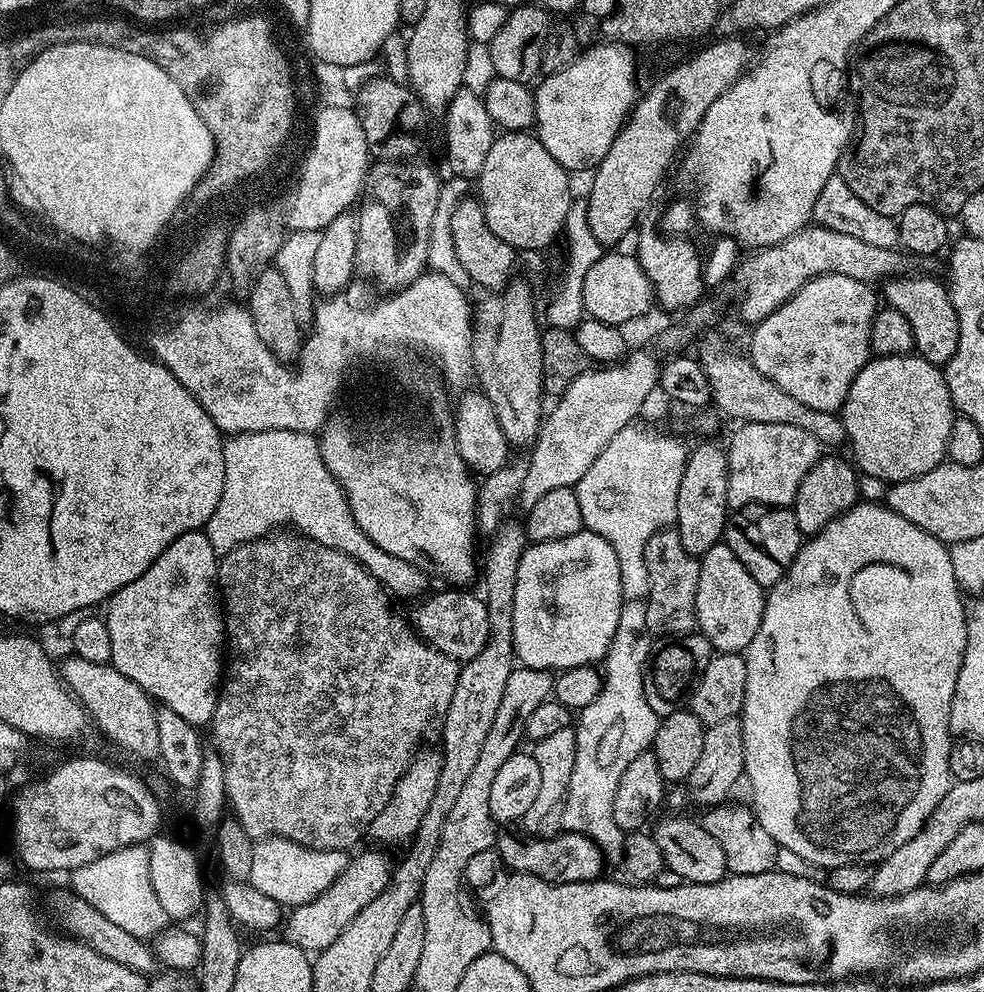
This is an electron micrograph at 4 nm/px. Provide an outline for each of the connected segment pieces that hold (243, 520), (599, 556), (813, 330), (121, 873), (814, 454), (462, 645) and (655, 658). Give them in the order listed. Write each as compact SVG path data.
M262 430L261 432L242 432L229 435L227 439L224 440L224 485L222 486L222 498L218 498L218 510L214 510L214 514L210 514L210 518L206 525L206 531L210 538L210 546L214 546L217 557L225 556L230 550L234 550L246 542L258 540L261 536L267 536L269 532L283 529L285 526L299 532L301 536L309 536L314 542L322 542L322 546L330 546L334 550L342 550L342 554L346 554L350 558L354 558L358 561L375 580L380 581L380 583L384 585L389 593L395 594L395 592L397 592L400 596L416 596L412 598L420 598L429 591L429 573L424 572L418 566L414 566L402 558L394 558L394 554L386 554L386 550L374 546L374 542L370 542L370 538L366 538L366 534L362 534L358 522L354 522L354 514L348 505L348 496L344 493L344 487L336 481L334 474L330 474L330 470L326 470L326 462L322 462L320 441L313 433L299 432L298 430Z
M581 530L566 538L546 542L532 542L524 549L518 562L518 582L514 582L514 656L525 668L563 670L574 666L596 666L608 653L614 630L618 628L618 614L625 602L620 573L620 555L598 534Z
M842 274L819 276L806 282L798 294L791 296L786 303L778 306L778 310L751 329L752 337L748 340L746 352L752 365L762 370L774 386L782 386L786 394L814 410L836 412L843 409L846 394L854 378L868 365L872 351L870 326L878 311L878 296L872 293L872 288L871 283L846 278Z
M131 844L129 848L105 852L94 858L94 862L86 862L86 866L75 868L70 873L70 880L71 891L86 898L94 910L106 914L110 922L122 926L122 930L127 930L129 934L151 938L157 936L163 928L169 927L166 910L162 910L162 902L158 902L154 886L150 886L150 858L145 845Z
M778 422L741 423L740 428L726 444L728 453L728 506L732 510L744 510L749 506L771 506L787 508L796 500L798 486L802 486L802 478L813 468L822 455L822 445L806 430L798 430L798 426L782 426Z
M472 590L444 591L448 592L433 591L419 602L413 603L416 605L412 608L410 623L416 629L417 636L421 636L427 644L437 648L451 660L463 662L474 658L474 654L478 654L486 646L488 641L486 606L477 593L475 596L474 593L468 592Z
M696 630L684 636L665 636L657 639L650 650L648 665L644 671L646 702L650 702L650 710L654 710L654 714L661 718L681 711L689 692L698 682L702 670L706 670L712 655L712 643Z

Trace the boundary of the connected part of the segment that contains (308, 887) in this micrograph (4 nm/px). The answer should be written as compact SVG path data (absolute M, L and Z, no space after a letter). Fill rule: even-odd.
M269 836L268 839L259 841L253 847L254 862L252 866L251 884L266 898L274 898L282 906L295 906L305 904L322 890L326 890L342 874L342 870L348 865L349 857L338 850L317 850L307 848L293 840L283 840L277 836Z

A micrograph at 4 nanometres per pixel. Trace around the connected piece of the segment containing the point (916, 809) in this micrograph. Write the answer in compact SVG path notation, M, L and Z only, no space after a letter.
M857 502L853 504L850 510L846 510L838 518L830 521L816 535L807 537L801 543L798 554L792 565L786 570L784 577L767 589L764 597L762 626L758 626L758 634L754 634L754 642L750 642L750 646L743 653L746 662L746 694L740 707L739 717L742 726L742 742L744 743L744 776L746 781L748 780L749 790L752 791L750 807L755 812L758 822L762 822L766 834L770 834L770 838L774 838L774 842L779 847L794 850L794 854L798 854L798 858L816 864L825 870L861 862L872 866L885 860L890 854L894 854L894 850L898 850L900 846L906 846L906 842L910 842L910 838L914 838L914 834L918 834L918 830L922 830L922 826L928 821L930 814L934 814L938 802L942 802L946 790L951 788L954 783L950 774L950 746L954 739L950 730L950 702L954 698L954 686L958 682L958 670L964 661L966 638L968 637L968 614L963 598L965 599L962 595L961 586L955 580L954 569L951 566L949 545L944 544L938 538L934 538L934 534L926 534L926 530L914 526L914 522L906 522L906 518L902 518L902 514L894 514L894 510L890 510L887 503L884 502L880 502L880 504Z

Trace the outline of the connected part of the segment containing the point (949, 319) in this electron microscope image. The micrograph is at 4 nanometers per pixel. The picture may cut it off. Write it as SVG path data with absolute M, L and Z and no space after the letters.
M901 274L889 279L883 285L883 303L898 310L898 314L903 314L906 322L910 322L910 330L914 330L915 351L918 355L932 364L943 366L950 358L954 358L954 350L958 350L958 314L954 314L950 294L941 281L939 284L932 276L912 275Z

